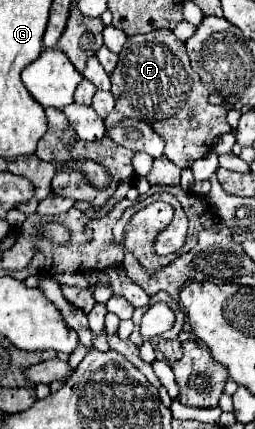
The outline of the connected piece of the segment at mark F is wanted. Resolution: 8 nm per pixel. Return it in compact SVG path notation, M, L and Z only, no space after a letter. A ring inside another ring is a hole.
M171 30L129 36L119 52L111 82L111 94L117 98L117 104L105 120L105 128L111 130L125 118L147 122L165 140L165 156L179 168L187 168L195 160L207 156L211 144L219 136L231 132L225 118L227 112L221 106L209 104L209 90L191 68L185 44Z

